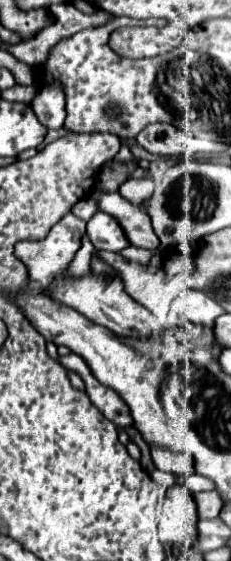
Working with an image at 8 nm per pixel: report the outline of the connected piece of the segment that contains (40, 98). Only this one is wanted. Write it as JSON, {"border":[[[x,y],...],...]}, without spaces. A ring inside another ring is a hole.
{"border":[[[55,81],[51,85],[43,85],[31,103],[41,123],[45,123],[49,129],[63,127],[63,121],[67,115],[65,113],[65,91],[61,87],[63,85]]]}

